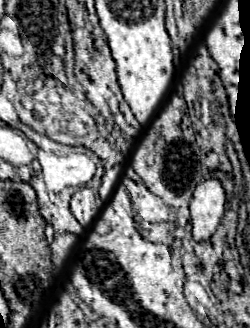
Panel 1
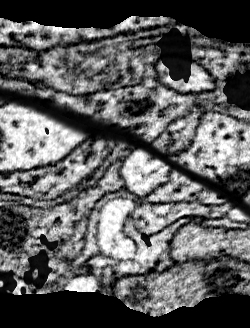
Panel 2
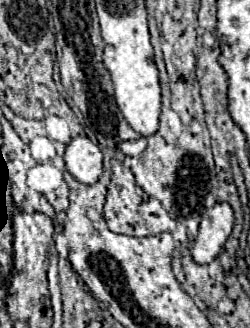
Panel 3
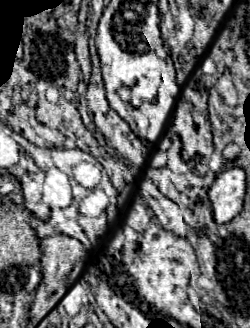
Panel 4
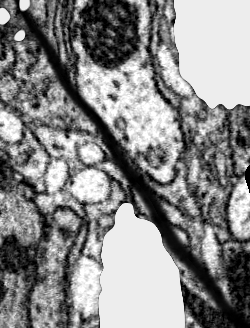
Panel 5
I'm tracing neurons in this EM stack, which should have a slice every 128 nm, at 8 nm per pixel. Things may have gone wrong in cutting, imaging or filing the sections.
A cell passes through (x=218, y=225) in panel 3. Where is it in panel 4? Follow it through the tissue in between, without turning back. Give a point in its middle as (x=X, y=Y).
(x=228, y=194)

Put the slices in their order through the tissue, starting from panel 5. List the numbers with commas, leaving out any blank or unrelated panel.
5, 4, 2, 1, 3

